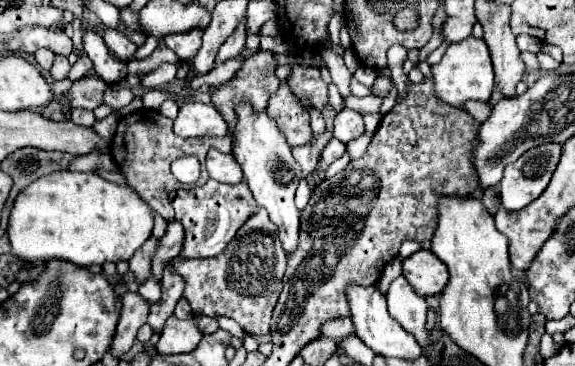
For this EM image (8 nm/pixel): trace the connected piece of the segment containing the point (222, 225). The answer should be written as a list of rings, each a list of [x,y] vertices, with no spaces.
[[[209,180],[205,186],[195,186],[191,190],[177,190],[171,196],[177,220],[185,228],[185,244],[181,256],[185,258],[207,258],[219,254],[237,234],[237,230],[259,210],[247,184],[221,184]]]

